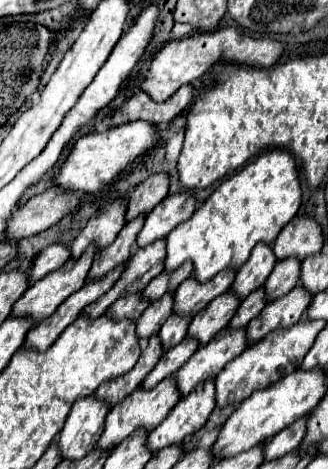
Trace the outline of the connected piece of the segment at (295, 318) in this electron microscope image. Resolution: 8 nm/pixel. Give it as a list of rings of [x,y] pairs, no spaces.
[[[296,285],[296,289],[292,289],[284,297],[270,301],[264,311],[260,311],[260,315],[246,327],[248,341],[256,343],[276,327],[290,327],[298,323],[308,309],[308,303],[312,303],[312,295],[308,295],[308,291],[304,291],[304,287],[300,285]]]

